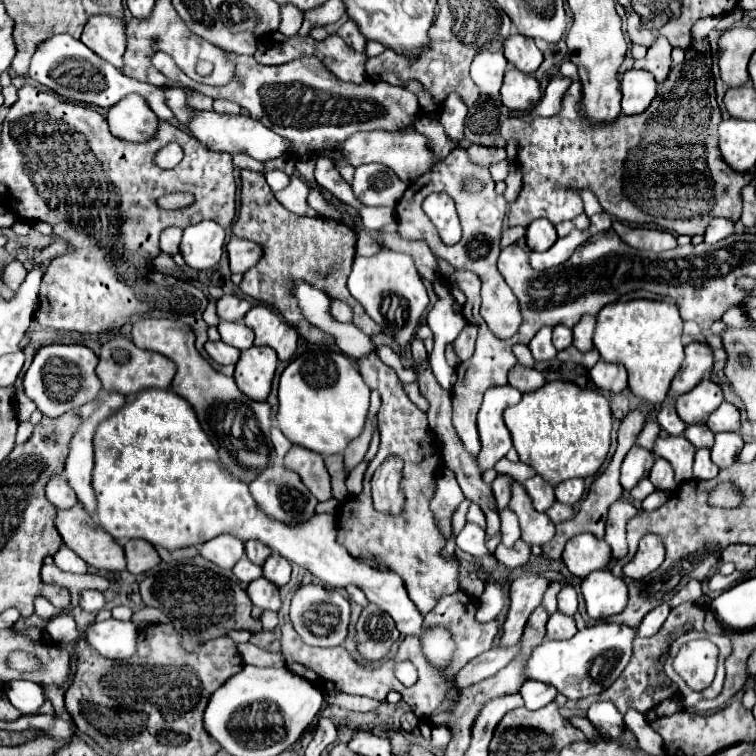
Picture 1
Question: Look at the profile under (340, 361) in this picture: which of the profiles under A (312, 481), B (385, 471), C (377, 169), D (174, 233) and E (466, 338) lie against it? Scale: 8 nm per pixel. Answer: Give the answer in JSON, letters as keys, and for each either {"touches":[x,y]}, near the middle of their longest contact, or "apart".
{"A":{"touches":[307,448]},"B":"apart","C":"apart","D":"apart","E":"apart"}

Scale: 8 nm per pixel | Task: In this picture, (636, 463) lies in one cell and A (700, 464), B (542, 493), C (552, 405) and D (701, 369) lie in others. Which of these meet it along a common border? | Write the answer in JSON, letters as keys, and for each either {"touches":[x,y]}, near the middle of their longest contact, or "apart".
{"A":"apart","B":"apart","C":"apart","D":"apart"}

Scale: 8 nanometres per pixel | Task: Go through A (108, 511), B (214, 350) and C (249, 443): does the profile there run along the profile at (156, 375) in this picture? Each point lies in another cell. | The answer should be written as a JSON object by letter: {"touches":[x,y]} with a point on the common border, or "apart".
{"A":{"touches":[149,388]},"B":"apart","C":{"touches":[156,352]}}

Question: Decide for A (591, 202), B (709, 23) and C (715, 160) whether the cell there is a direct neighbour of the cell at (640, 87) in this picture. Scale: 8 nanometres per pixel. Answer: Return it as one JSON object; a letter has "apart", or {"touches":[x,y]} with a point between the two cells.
{"A":"apart","B":"apart","C":{"touches":[645,108]}}

